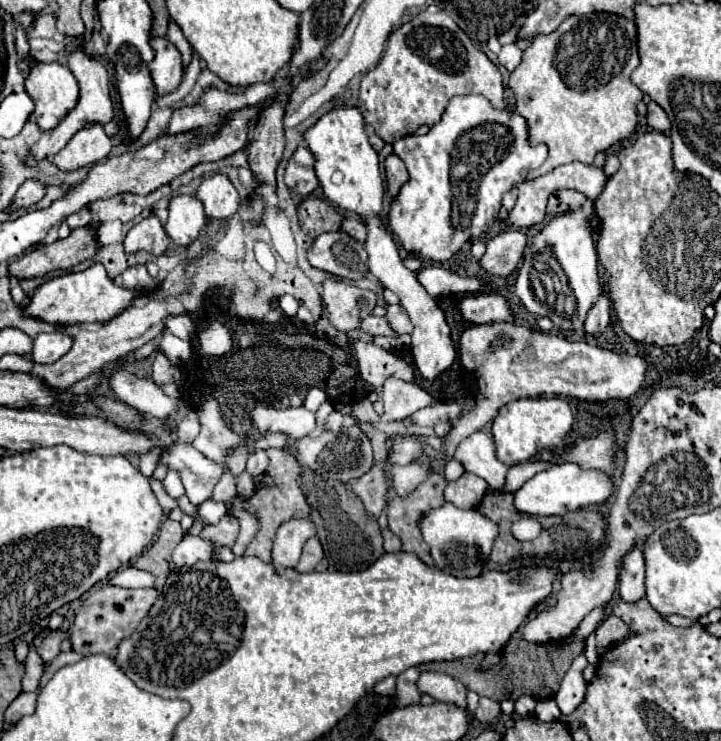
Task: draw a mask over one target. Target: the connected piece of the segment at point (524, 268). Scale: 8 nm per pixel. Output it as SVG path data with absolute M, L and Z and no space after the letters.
M582 204L578 210L568 208L552 216L526 246L518 268L516 296L530 312L548 316L562 330L582 328L590 306L598 300L602 290L598 282L598 256L590 230L592 212L594 204Z

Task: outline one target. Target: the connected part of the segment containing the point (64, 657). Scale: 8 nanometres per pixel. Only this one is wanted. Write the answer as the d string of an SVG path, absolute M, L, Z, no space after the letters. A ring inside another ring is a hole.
M74 651L61 652L54 661L45 667L44 674L39 681L38 691L40 691L48 683L56 671L66 665L80 660L81 658L82 656Z

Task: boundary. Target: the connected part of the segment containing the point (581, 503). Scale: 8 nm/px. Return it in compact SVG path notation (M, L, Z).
M564 462L556 464L544 472L538 472L532 480L528 480L514 498L514 504L520 512L534 516L564 516L578 508L600 506L614 492L614 476L600 470L586 470L580 464Z

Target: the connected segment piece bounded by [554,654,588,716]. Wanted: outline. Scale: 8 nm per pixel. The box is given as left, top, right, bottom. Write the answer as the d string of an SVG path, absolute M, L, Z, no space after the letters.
M584 654L576 656L570 670L566 672L558 694L554 696L560 712L566 716L568 712L576 710L576 704L580 704L580 700L584 700L584 688L588 686L588 682L584 680L584 668L586 668L588 660Z

